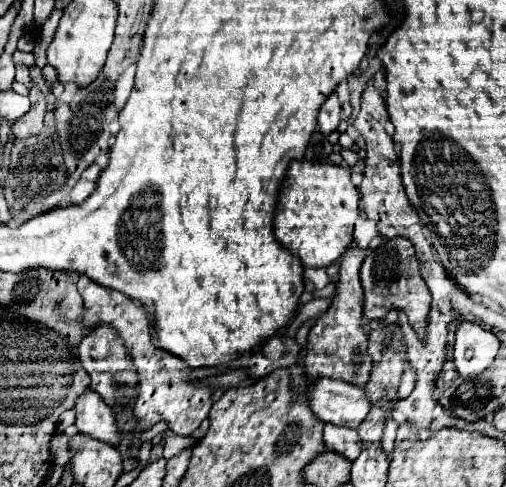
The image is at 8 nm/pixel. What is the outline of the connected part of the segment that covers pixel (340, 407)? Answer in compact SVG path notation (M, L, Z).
M323 379L309 389L309 405L321 421L357 429L367 419L371 403L363 387L337 379Z

